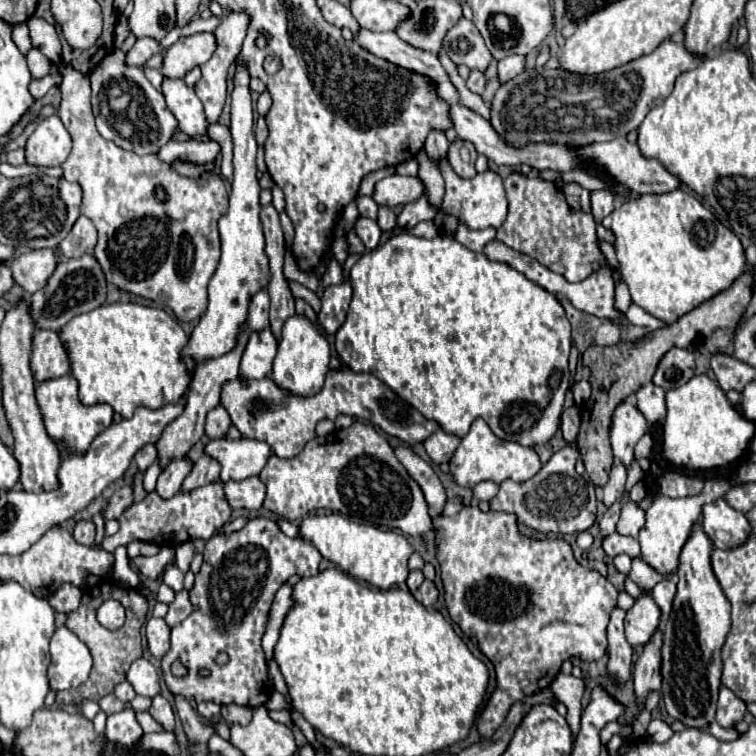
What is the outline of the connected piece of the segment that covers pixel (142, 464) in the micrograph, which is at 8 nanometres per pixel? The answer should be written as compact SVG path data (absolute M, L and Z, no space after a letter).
M146 444L142 450L138 450L136 452L136 456L134 456L134 460L136 460L136 464L138 464L138 468L144 472L154 460L156 460L156 456L158 456L158 450L156 450L156 446L152 446L152 444Z

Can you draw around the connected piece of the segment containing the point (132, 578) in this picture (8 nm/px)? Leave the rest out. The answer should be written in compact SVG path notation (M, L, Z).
M126 546L116 548L114 556L116 556L114 574L112 574L114 582L122 584L122 588L138 588L138 584L140 584L140 576L138 576L138 572L130 570L130 566L128 566L128 554L126 554Z

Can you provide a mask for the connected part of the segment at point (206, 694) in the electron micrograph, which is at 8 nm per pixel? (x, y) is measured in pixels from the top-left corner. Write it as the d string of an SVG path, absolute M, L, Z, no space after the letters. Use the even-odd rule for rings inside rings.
M254 518L242 530L232 532L228 536L226 534L212 536L204 548L204 564L200 572L196 574L196 584L190 590L190 602L194 606L194 612L184 622L172 628L172 648L162 658L162 674L164 674L164 682L168 690L174 696L184 696L186 700L194 700L194 702L210 700L216 704L240 704L240 706L250 706L250 708L266 704L274 686L268 676L260 638L264 634L270 604L274 600L276 590L290 576L302 576L302 578L314 576L318 572L320 560L322 560L320 552L310 542L304 542L302 538L286 536L276 526L276 522L268 518ZM218 652L228 652L230 656L228 664L218 666L214 662ZM174 660L180 660L188 668L188 676L184 678L172 676L170 664ZM200 670L208 670L208 676L202 676Z

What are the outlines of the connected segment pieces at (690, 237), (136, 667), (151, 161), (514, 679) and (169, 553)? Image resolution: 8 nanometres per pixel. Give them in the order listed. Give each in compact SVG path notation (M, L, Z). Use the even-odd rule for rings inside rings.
M684 190L638 196L618 204L618 208L614 208L614 212L602 220L602 226L614 234L618 266L632 294L632 302L666 324L676 322L680 316L698 308L698 304L730 288L732 282L746 270L746 256L738 236L726 228L710 210L706 210L700 200Z
M138 658L132 662L128 670L128 682L134 686L136 694L154 698L160 692L160 676L158 670L146 658Z
M60 64L58 70L62 74L62 102L58 116L72 138L72 150L68 160L62 164L62 170L68 182L78 182L82 188L80 214L88 216L98 230L94 256L100 262L106 280L124 292L168 306L182 322L200 318L206 312L206 288L210 276L220 260L220 236L216 222L228 212L228 192L224 180L216 172L204 172L198 178L180 176L168 162L162 162L154 154L138 156L118 148L110 140L104 140L94 126L88 76L68 64Z
M406 446L394 448L396 458L408 470L408 474L418 482L422 488L426 502L430 506L430 516L434 518L434 528L438 532L438 560L440 560L440 574L446 590L446 606L450 618L460 626L460 630L476 642L476 646L486 654L486 658L494 664L496 670L496 690L492 692L486 708L478 718L478 732L482 738L490 738L496 728L502 726L510 706L520 702L524 696L540 692L548 688L550 682L560 672L560 666L568 658L580 660L600 660L606 650L606 626L610 612L617 606L619 591L604 578L600 572L582 568L572 554L572 548L564 540L538 540L518 534L518 524L514 514L506 512L482 512L476 502L468 504L458 514L446 518L442 516L442 506L446 502L444 486L440 484L438 476L424 462ZM486 632L492 632L492 638L486 638Z
M162 546L156 556L150 556L150 558L140 556L140 558L134 558L132 562L134 562L134 566L136 566L146 578L156 580L156 578L166 570L166 566L174 560L174 556L176 556L176 554L174 554L172 548Z

